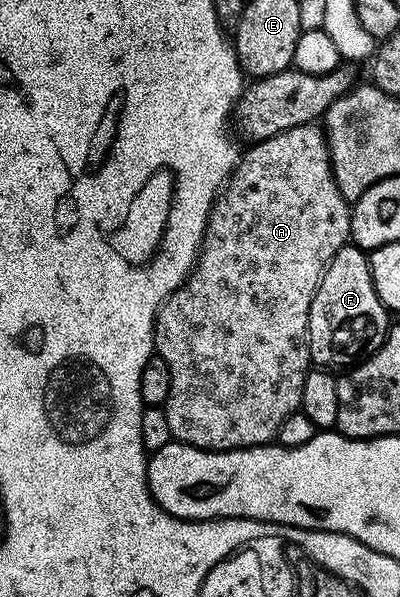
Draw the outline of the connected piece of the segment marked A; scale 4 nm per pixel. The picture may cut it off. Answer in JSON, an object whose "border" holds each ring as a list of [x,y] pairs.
{"border":[[[308,124],[283,130],[264,142],[254,143],[251,151],[240,157],[230,178],[219,191],[215,203],[207,217],[207,227],[203,233],[203,242],[199,245],[199,257],[187,281],[167,297],[155,316],[155,350],[158,357],[169,364],[169,396],[165,411],[171,429],[171,437],[187,446],[196,446],[202,450],[244,450],[250,446],[266,446],[279,437],[281,424],[289,415],[296,413],[301,404],[301,388],[305,388],[305,376],[312,365],[311,352],[307,349],[307,325],[311,301],[317,292],[323,273],[331,263],[331,258],[343,246],[348,245],[351,237],[351,206],[341,196],[331,171],[331,157],[327,147],[327,135],[318,125]]]}

